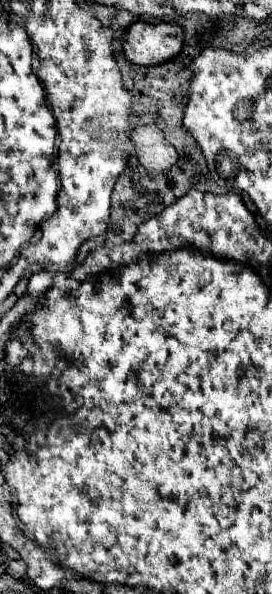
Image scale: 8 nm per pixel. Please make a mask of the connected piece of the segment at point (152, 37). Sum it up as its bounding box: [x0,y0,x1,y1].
[122,22,184,66]

